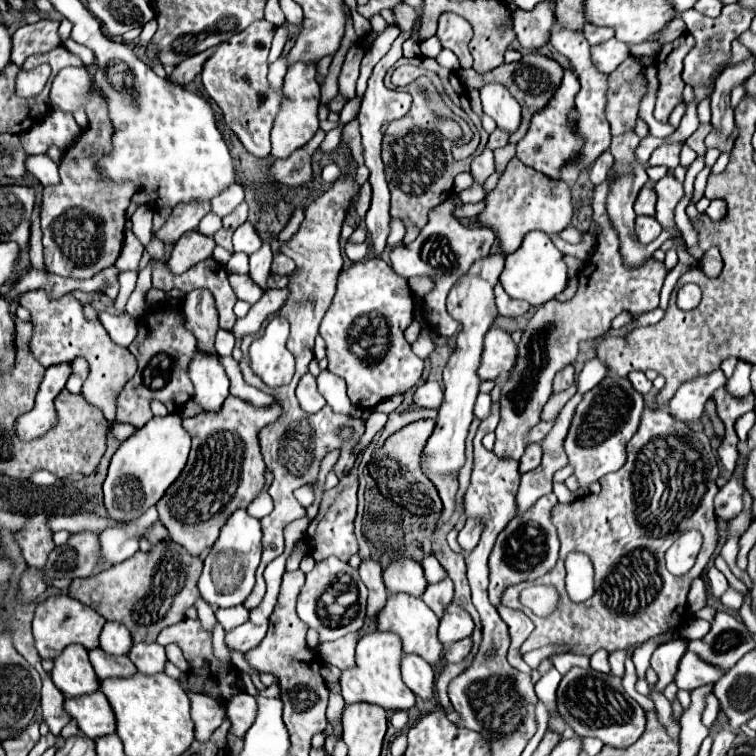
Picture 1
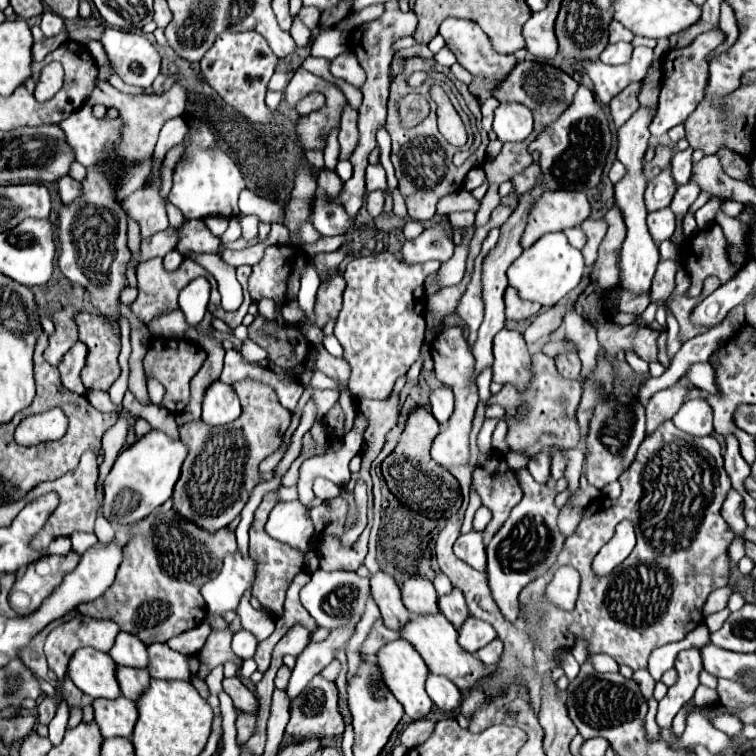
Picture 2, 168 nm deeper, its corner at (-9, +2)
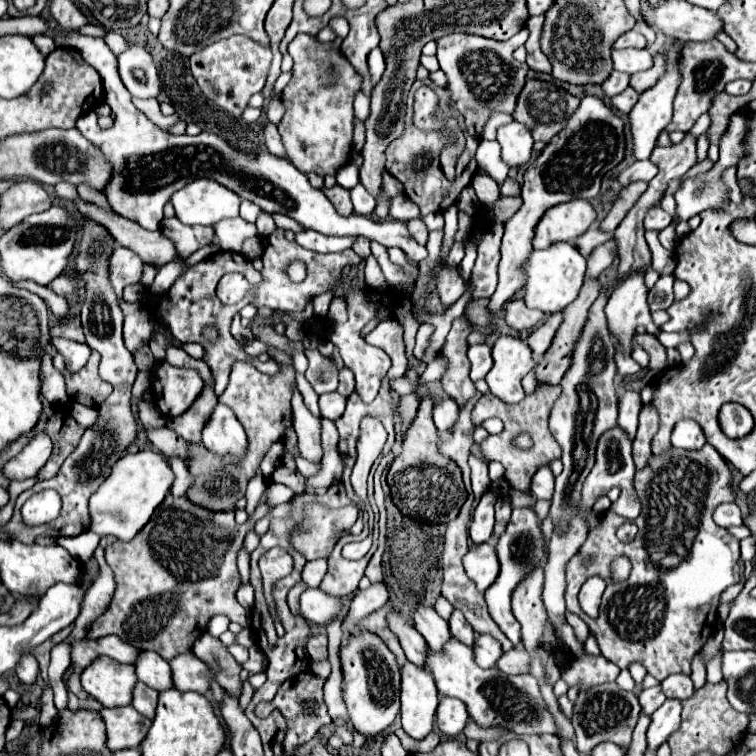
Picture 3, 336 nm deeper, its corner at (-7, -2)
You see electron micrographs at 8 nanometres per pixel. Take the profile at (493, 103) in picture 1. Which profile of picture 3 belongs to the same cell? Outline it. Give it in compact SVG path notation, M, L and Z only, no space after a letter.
M512 120L510 124L504 124L498 128L498 142L502 146L502 160L508 166L522 166L530 160L532 154L532 134L530 130Z

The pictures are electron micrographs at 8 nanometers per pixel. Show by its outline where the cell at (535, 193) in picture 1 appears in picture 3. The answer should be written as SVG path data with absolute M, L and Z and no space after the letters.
M570 200L558 204L542 216L532 238L534 248L548 248L554 242L574 242L596 220L596 212L586 200Z

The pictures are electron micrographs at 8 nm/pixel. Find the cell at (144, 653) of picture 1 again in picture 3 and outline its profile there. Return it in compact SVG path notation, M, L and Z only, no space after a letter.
M192 652L174 656L168 664L172 668L172 684L176 690L180 690L180 692L192 690L198 694L206 694L210 690L208 668Z

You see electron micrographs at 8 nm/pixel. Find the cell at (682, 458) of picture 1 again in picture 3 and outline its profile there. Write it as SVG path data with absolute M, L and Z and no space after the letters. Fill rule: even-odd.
M709 443L696 452L686 452L670 446L670 450L662 454L652 454L648 464L636 472L634 488L642 504L642 512L634 520L634 524L638 524L638 534L634 542L622 544L616 538L616 530L620 524L624 524L624 518L612 510L606 510L600 518L600 524L590 530L588 540L582 544L578 554L574 554L566 564L564 598L566 610L580 616L588 624L590 634L598 640L600 652L606 660L614 662L618 668L628 668L632 662L640 662L648 670L648 674L662 682L666 676L676 672L690 674L692 658L700 652L702 644L712 634L720 594L740 580L740 542L712 520L714 510L722 502L734 500L734 490L730 488L728 464ZM618 556L626 556L632 562L632 572L622 582L614 582L610 572L610 564ZM590 574L598 574L608 582L598 618L586 616L578 604L578 590L586 582L586 578L590 578Z

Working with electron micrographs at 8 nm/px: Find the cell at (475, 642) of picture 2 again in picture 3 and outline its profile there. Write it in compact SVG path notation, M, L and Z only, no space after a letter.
M476 634L474 640L474 662L480 668L492 668L498 662L498 656L502 656L500 642L488 634Z

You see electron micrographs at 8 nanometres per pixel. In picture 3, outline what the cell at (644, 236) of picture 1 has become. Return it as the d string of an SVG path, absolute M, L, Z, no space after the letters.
M656 206L656 208L652 208L652 210L646 214L644 228L646 228L646 230L656 230L656 232L660 232L660 230L664 230L670 222L672 222L672 218L670 218L660 206Z

